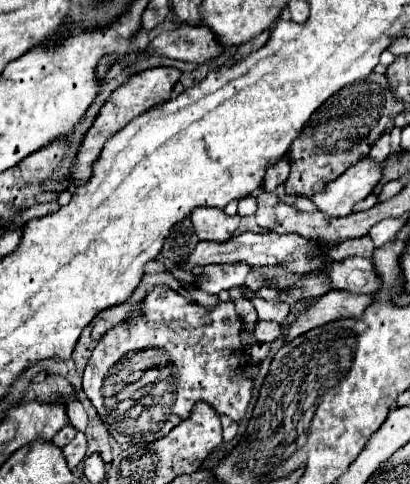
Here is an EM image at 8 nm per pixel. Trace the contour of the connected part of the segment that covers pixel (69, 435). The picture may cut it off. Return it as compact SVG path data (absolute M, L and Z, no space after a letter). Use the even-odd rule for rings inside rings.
M67 423L67 425L65 425L65 427L63 427L63 429L61 429L53 439L51 439L51 443L53 443L53 445L57 445L57 447L61 449L63 445L67 445L67 443L75 437L75 433L77 433L77 431L75 431L75 427L71 427L71 425Z

